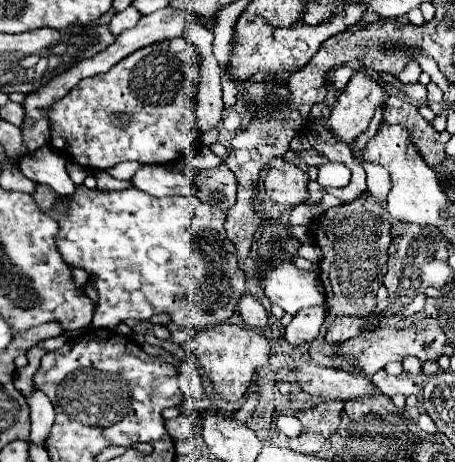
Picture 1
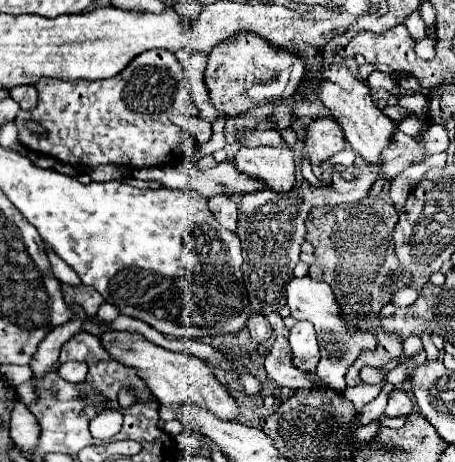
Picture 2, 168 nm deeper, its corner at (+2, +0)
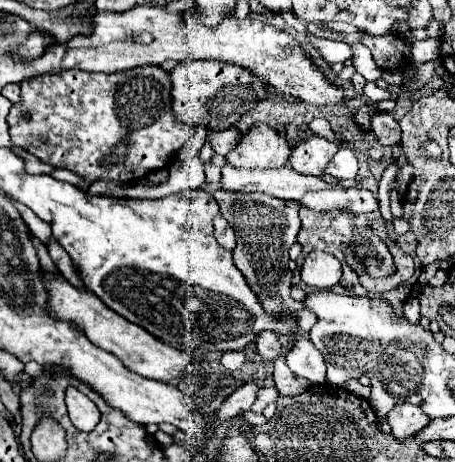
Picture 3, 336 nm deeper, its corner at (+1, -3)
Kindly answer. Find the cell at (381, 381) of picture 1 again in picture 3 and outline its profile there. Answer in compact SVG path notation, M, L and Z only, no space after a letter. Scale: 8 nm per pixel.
M398 404L388 416L386 416L390 428L392 428L392 436L402 442L406 438L412 438L414 434L418 434L418 430L426 428L430 424L430 418L414 404Z

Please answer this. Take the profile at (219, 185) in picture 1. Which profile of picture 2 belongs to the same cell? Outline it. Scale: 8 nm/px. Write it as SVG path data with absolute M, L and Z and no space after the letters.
M229 195L209 197L209 209L223 227L227 227L229 231L237 229L237 203L231 201Z

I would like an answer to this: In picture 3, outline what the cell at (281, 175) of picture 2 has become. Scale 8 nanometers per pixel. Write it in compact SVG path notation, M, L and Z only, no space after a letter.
M256 122L242 134L238 146L226 154L226 160L236 168L280 168L286 166L288 156L286 138L268 124Z

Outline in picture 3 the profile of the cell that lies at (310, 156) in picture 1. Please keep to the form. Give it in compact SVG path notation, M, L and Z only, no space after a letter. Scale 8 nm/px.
M218 130L218 132L208 132L206 140L210 142L212 150L220 156L226 156L238 142L240 138L240 130Z

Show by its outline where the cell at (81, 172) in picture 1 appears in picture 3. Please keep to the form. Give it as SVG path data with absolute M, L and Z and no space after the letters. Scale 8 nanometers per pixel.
M10 148L16 156L20 156L22 160L24 160L24 172L26 174L50 174L54 168L50 168L50 166L46 166L44 162L40 162L40 160L36 160L34 156L30 156L24 148Z

